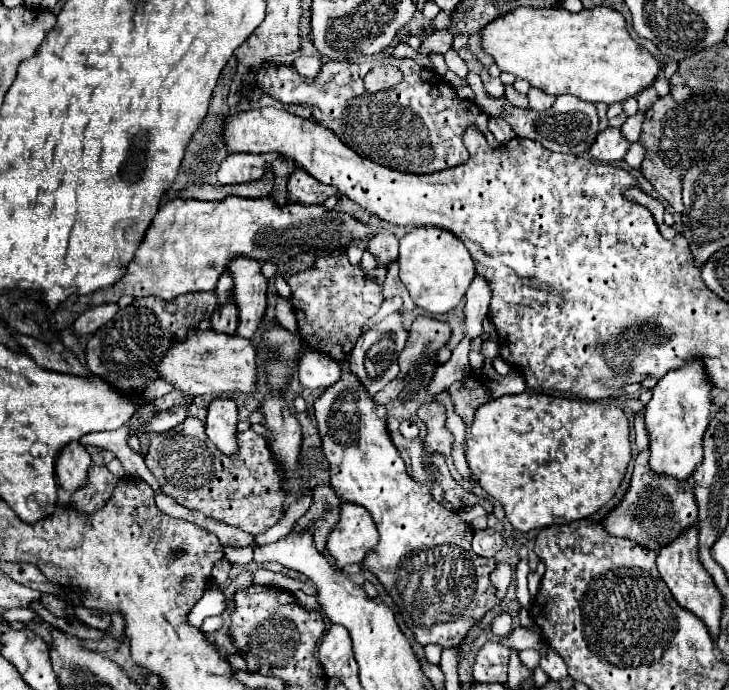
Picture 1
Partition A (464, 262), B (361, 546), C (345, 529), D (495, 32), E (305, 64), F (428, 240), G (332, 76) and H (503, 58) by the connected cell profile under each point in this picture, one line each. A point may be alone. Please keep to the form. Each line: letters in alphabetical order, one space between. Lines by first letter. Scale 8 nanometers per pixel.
A F
B C
D H
E
G

